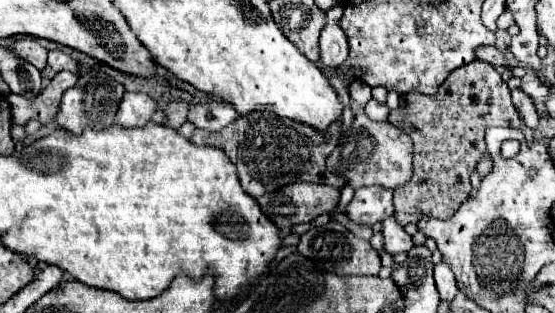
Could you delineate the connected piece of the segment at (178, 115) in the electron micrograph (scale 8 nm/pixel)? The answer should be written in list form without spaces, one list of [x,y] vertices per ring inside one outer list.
[[[169,103],[167,109],[165,109],[165,115],[167,115],[167,121],[165,125],[177,129],[179,125],[183,125],[187,121],[187,113],[189,113],[189,105],[187,103]]]

